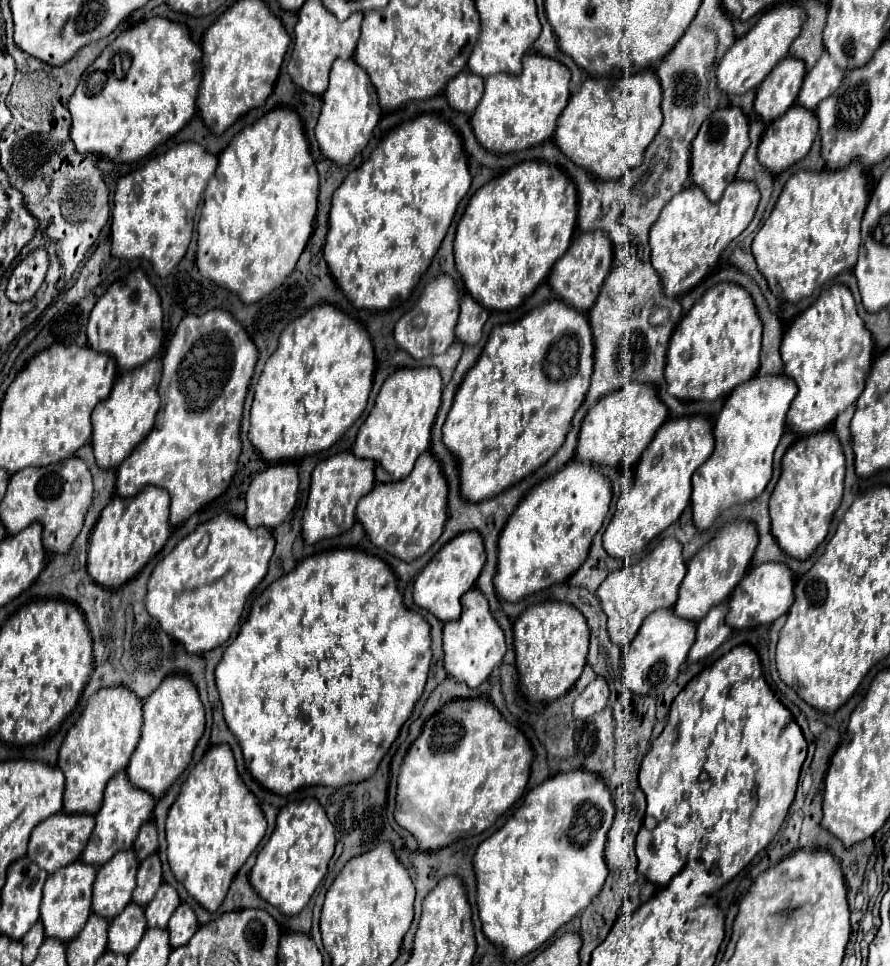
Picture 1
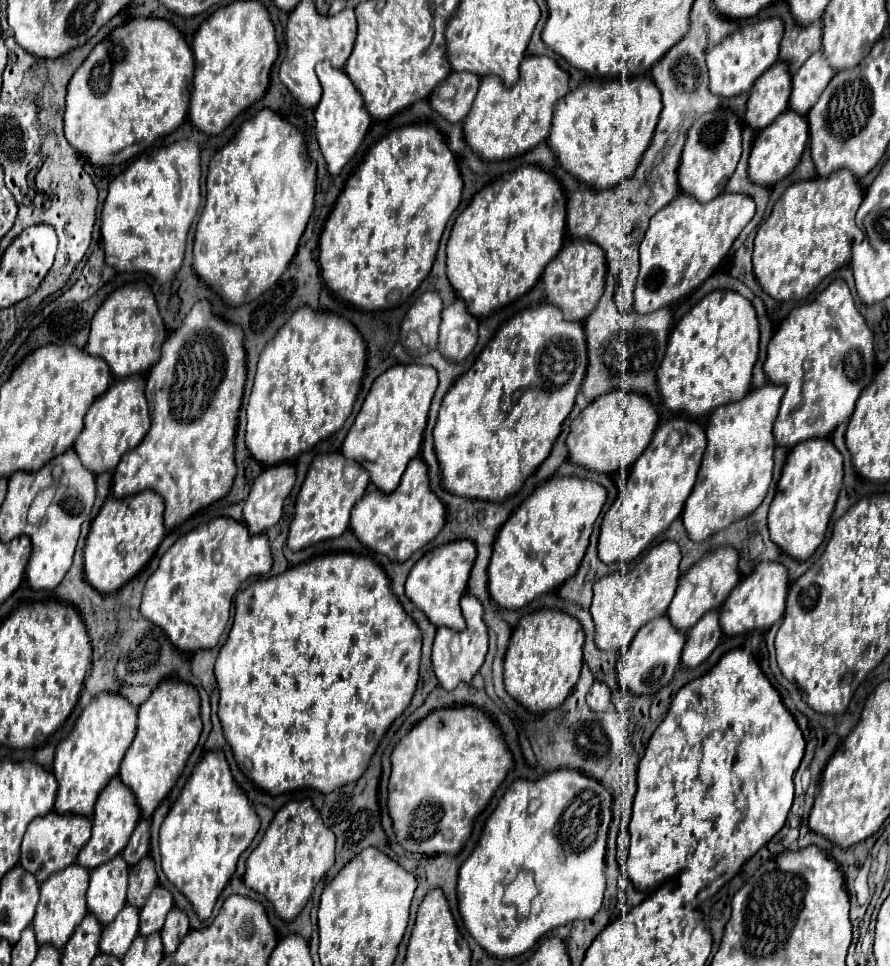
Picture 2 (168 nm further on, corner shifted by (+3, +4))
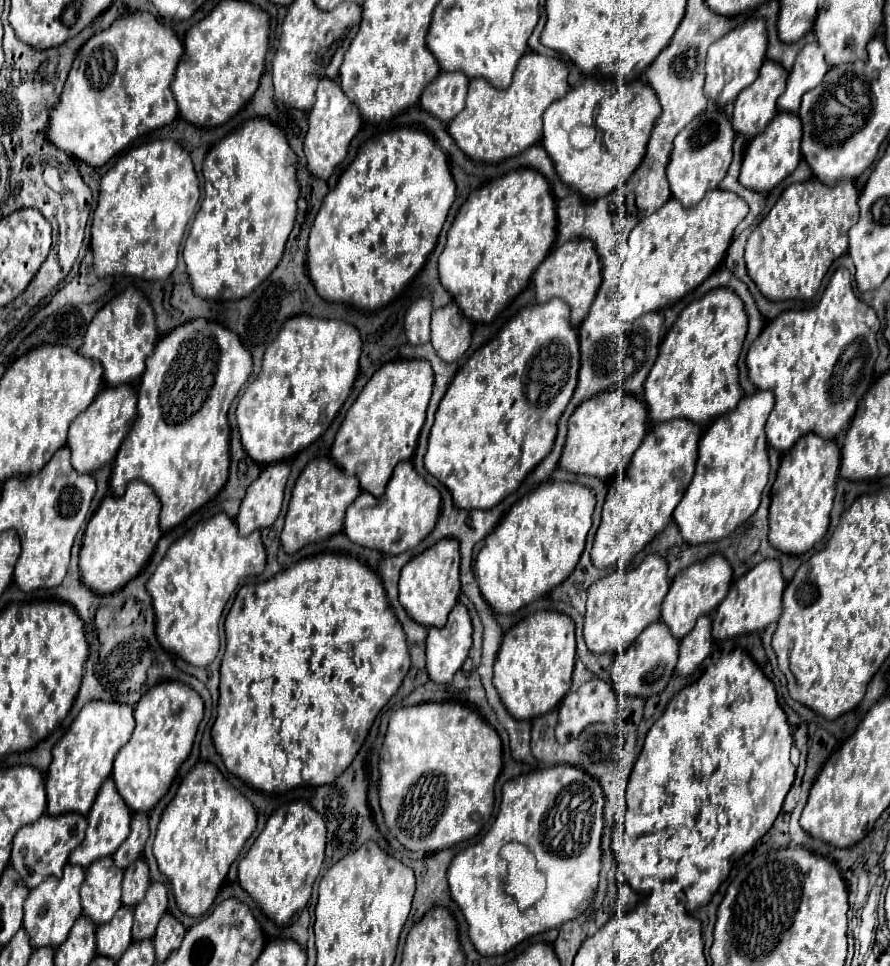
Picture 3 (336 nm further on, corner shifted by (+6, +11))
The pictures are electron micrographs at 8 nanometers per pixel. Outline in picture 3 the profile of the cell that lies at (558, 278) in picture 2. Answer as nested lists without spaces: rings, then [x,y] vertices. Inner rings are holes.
[[[571,239],[565,245],[553,249],[547,259],[537,267],[533,275],[533,285],[539,303],[561,297],[571,309],[571,323],[577,327],[589,313],[589,307],[601,285],[601,263],[595,245],[589,239]]]

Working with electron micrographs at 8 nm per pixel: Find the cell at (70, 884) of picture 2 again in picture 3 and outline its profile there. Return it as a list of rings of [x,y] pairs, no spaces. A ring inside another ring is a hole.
[[[67,863],[61,877],[47,877],[37,889],[29,893],[29,899],[25,901],[25,919],[23,927],[29,933],[33,949],[37,947],[59,947],[65,937],[69,937],[69,929],[73,929],[73,923],[83,913],[81,901],[79,901],[79,889],[85,881],[85,869],[79,865]]]

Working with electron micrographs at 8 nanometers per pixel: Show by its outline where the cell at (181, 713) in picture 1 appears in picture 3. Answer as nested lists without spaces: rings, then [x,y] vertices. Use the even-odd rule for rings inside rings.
[[[161,681],[135,705],[137,727],[129,743],[117,753],[113,781],[131,811],[151,811],[169,791],[177,769],[187,759],[197,727],[203,719],[203,701],[181,681]]]

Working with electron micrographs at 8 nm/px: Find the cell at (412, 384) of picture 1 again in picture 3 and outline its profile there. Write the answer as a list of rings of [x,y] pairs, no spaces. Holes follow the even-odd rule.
[[[401,359],[401,361],[389,361],[389,365],[383,365],[367,381],[363,391],[359,393],[359,397],[351,405],[345,421],[341,423],[341,427],[335,435],[333,449],[331,449],[333,461],[347,475],[355,475],[361,483],[361,489],[381,497],[387,481],[393,475],[393,469],[397,467],[397,463],[409,461],[415,453],[417,437],[419,437],[419,431],[425,423],[425,411],[427,411],[427,405],[431,399],[431,391],[433,391],[433,369],[431,369],[429,361],[425,361],[425,359]]]

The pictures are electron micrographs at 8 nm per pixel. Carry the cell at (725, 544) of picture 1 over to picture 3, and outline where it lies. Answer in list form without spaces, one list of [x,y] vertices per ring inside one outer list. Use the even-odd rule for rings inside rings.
[[[713,553],[705,561],[693,563],[691,567],[687,567],[679,575],[675,575],[671,589],[665,597],[663,613],[661,613],[661,619],[669,625],[671,635],[677,639],[685,637],[695,627],[695,621],[699,615],[713,613],[717,609],[717,605],[725,599],[725,595],[731,587],[731,581],[733,581],[733,569],[721,553]]]

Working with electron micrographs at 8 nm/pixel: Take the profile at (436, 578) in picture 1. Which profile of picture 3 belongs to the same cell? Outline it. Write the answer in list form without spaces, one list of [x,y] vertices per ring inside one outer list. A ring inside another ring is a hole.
[[[445,539],[413,557],[399,577],[399,601],[407,613],[425,627],[441,627],[459,597],[459,545],[457,539]]]

